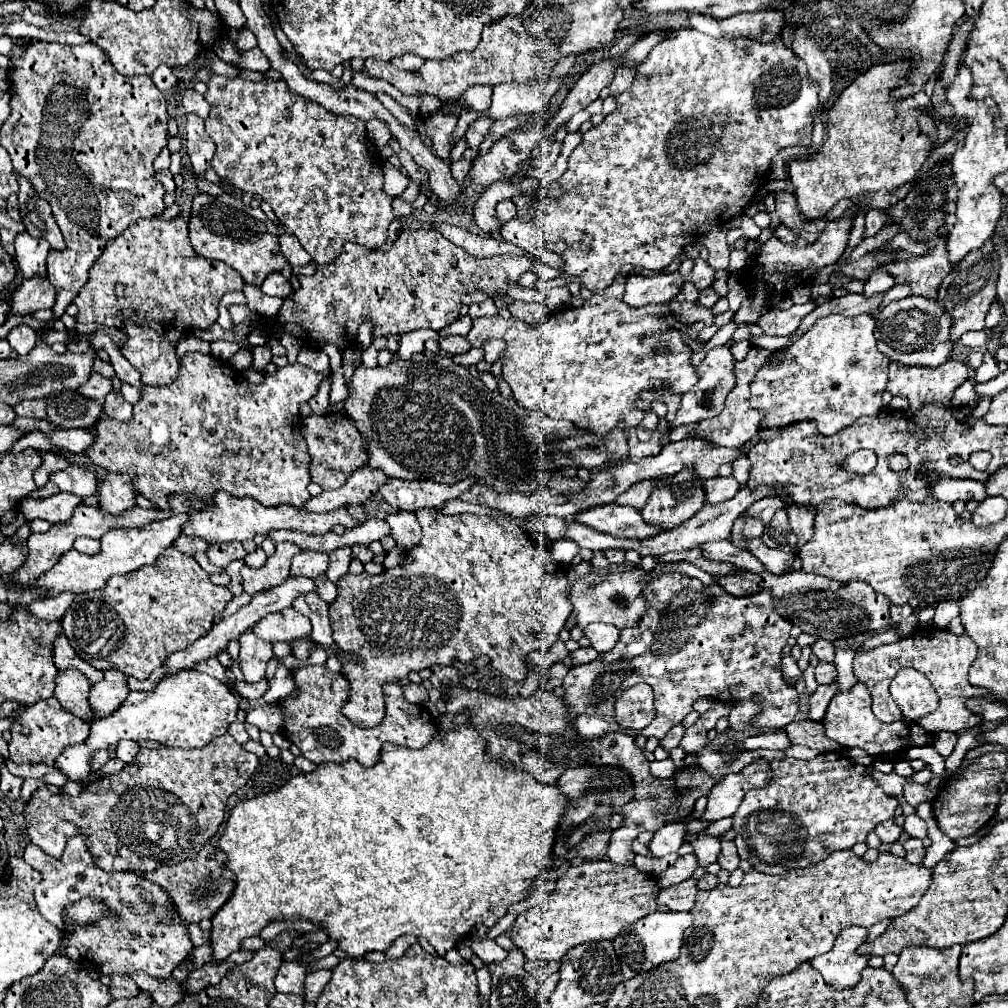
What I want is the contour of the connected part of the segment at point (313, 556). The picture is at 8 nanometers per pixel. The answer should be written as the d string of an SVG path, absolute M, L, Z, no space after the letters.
M303 550L293 558L291 564L291 578L295 576L305 576L305 578L317 578L327 570L329 556L327 552L313 552L313 550Z

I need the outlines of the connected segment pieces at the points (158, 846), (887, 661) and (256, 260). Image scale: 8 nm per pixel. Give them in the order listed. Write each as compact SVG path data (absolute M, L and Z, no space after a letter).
M223 734L211 740L205 748L185 750L185 748L161 748L147 750L141 748L131 764L119 774L103 776L93 780L83 788L79 796L63 796L51 794L45 788L33 792L27 808L27 834L33 844L41 846L49 856L59 858L67 840L75 834L87 836L89 852L93 854L97 866L103 870L135 870L135 872L151 872L159 866L175 864L181 860L193 860L201 848L217 834L219 824L225 818L227 798L245 786L249 776L259 766L259 758L247 752L231 734Z
M927 626L927 628L915 630L909 638L903 638L895 644L877 646L877 648L871 648L871 650L857 650L853 670L855 670L855 676L861 682L867 684L871 698L873 698L873 714L881 722L895 722L895 720L901 718L901 710L889 694L889 682L893 680L893 676L901 668L915 668L915 670L923 672L935 686L935 692L939 696L939 708L933 714L921 718L921 726L927 732L941 732L941 730L959 732L959 730L973 728L975 724L981 722L979 716L975 716L973 712L967 710L965 700L969 696L993 698L985 690L971 686L969 680L967 680L967 670L973 664L975 654L977 654L977 646L973 642L969 642L969 638L965 634L955 636L949 630L943 630L943 628L937 628L937 626Z
M199 192L193 198L189 216L189 238L193 250L203 258L219 258L235 268L245 284L259 286L269 274L281 272L287 264L279 246L279 230L261 208L241 204L241 200L221 194L211 196Z

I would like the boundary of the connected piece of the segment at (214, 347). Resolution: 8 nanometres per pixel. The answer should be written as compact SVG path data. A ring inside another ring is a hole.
M215 340L211 344L211 354L223 360L229 360L237 350L241 350L241 346L237 346L235 342L227 342L227 340Z

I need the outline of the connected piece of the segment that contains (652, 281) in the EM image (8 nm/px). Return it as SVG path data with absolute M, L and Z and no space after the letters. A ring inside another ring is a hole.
M679 272L661 276L631 274L625 282L623 302L627 302L633 308L641 308L647 304L667 304L681 290L683 282L685 280L679 276Z

